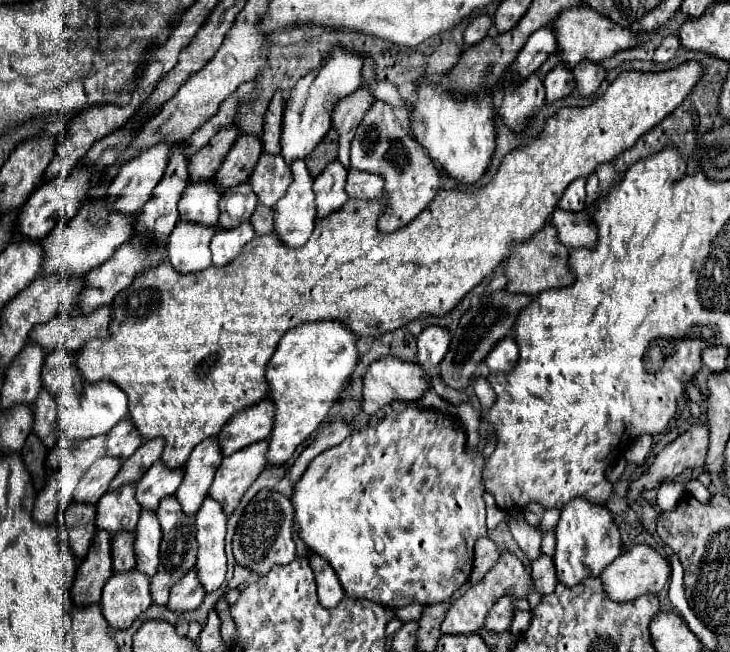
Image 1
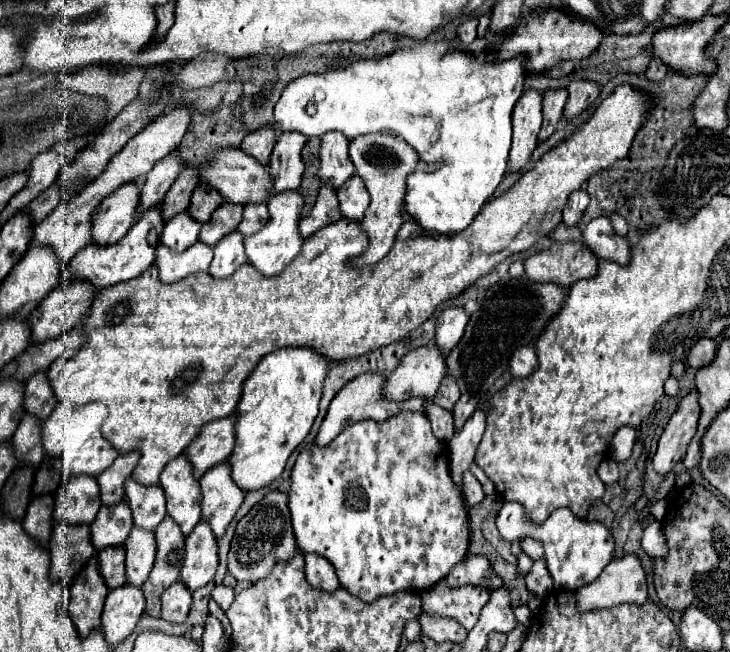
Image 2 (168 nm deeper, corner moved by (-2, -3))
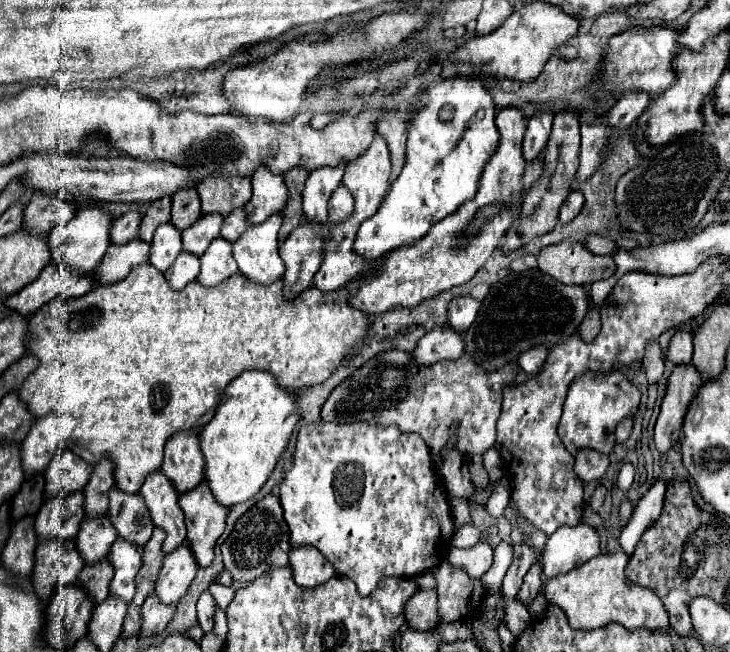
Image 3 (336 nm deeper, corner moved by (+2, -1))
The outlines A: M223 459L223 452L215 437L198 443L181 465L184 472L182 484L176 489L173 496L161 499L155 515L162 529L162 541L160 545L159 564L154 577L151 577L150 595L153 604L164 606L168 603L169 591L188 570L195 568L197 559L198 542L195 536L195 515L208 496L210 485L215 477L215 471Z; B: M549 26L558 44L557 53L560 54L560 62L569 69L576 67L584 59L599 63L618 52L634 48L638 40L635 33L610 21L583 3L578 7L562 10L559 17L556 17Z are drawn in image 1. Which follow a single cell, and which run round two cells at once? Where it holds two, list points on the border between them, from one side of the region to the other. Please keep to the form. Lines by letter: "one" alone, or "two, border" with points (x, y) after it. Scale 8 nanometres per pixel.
A: two, border (173, 495), (181, 510), (187, 515), (194, 516)
B: one

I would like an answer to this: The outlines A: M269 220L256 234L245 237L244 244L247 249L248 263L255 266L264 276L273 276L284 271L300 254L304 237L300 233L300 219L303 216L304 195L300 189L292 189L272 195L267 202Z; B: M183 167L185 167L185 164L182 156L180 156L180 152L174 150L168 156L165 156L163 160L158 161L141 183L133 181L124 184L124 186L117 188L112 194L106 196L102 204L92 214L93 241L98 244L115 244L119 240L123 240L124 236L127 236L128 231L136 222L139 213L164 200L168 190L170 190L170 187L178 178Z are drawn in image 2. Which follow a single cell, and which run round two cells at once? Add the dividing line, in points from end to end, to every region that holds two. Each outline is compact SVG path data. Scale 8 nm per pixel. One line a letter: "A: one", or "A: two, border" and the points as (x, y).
A: one
B: two, border (142, 182), (139, 193), (139, 212)

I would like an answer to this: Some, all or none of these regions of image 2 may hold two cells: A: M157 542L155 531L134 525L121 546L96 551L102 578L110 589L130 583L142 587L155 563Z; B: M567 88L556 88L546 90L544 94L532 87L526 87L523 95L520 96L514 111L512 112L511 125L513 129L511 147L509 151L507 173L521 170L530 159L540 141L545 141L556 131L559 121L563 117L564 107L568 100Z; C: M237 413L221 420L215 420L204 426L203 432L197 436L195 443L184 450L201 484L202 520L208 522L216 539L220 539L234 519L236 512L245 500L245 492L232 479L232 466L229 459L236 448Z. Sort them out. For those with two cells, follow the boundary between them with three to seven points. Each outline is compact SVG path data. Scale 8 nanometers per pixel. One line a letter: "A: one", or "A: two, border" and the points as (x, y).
A: two, border (123, 545), (125, 564), (127, 582)
B: two, border (543, 94), (542, 122), (537, 136), (539, 141)
C: two, border (228, 461), (215, 463), (200, 476), (200, 479)

